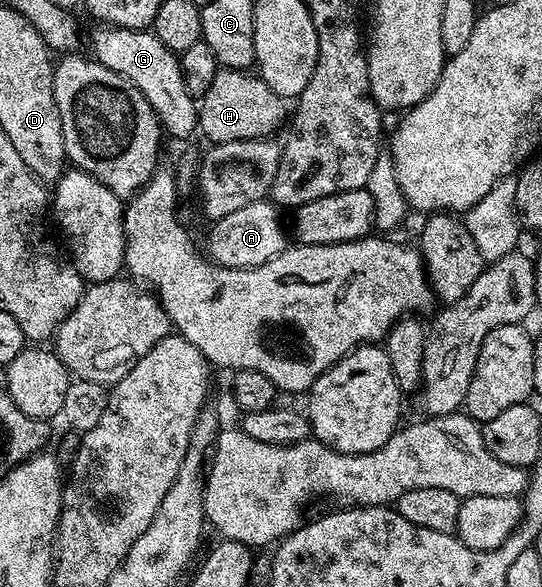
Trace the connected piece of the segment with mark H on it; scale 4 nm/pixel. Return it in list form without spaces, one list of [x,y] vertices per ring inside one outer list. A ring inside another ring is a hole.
[[[221,68],[206,88],[203,98],[198,102],[198,130],[205,134],[209,143],[233,142],[234,140],[250,140],[251,138],[266,138],[275,135],[280,121],[284,118],[285,99],[279,98],[275,92],[261,80],[259,73],[248,70],[226,70]]]

